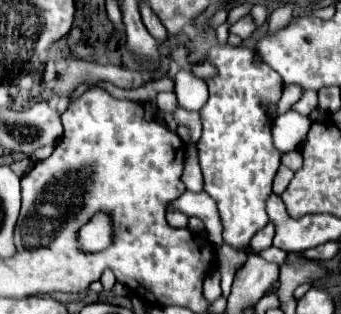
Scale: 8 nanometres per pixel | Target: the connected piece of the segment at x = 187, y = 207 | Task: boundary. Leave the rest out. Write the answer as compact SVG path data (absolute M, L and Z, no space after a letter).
M186 190L184 194L180 194L176 200L172 200L168 204L168 210L176 210L176 212L184 212L186 216L196 216L206 224L208 230L208 240L218 248L222 244L222 224L218 220L218 212L216 212L216 202L212 200L212 196L208 192L192 192Z

